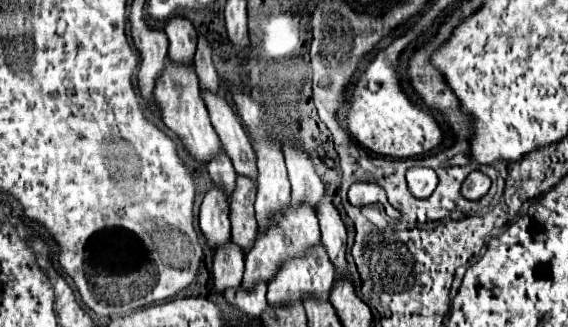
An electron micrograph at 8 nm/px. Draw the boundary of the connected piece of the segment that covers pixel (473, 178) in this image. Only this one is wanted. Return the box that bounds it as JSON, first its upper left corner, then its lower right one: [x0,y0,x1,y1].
[462,171,490,201]

